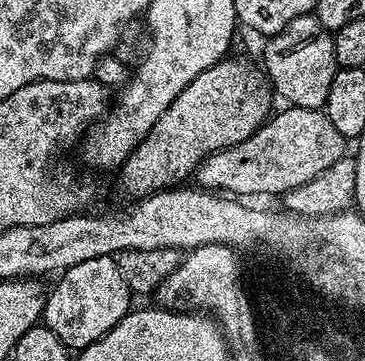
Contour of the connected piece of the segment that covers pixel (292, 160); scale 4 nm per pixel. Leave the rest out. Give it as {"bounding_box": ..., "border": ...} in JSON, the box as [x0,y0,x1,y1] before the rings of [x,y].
{"bounding_box":[198,106,346,198],"border":[[[291,106],[285,109],[285,112],[277,111],[265,120],[254,135],[246,138],[246,142],[207,157],[198,169],[199,187],[219,190],[236,198],[279,197],[294,186],[302,186],[302,182],[310,182],[310,178],[322,174],[322,170],[330,170],[334,162],[343,158],[346,154],[346,138],[334,130],[334,122],[330,122],[324,111]]]}

